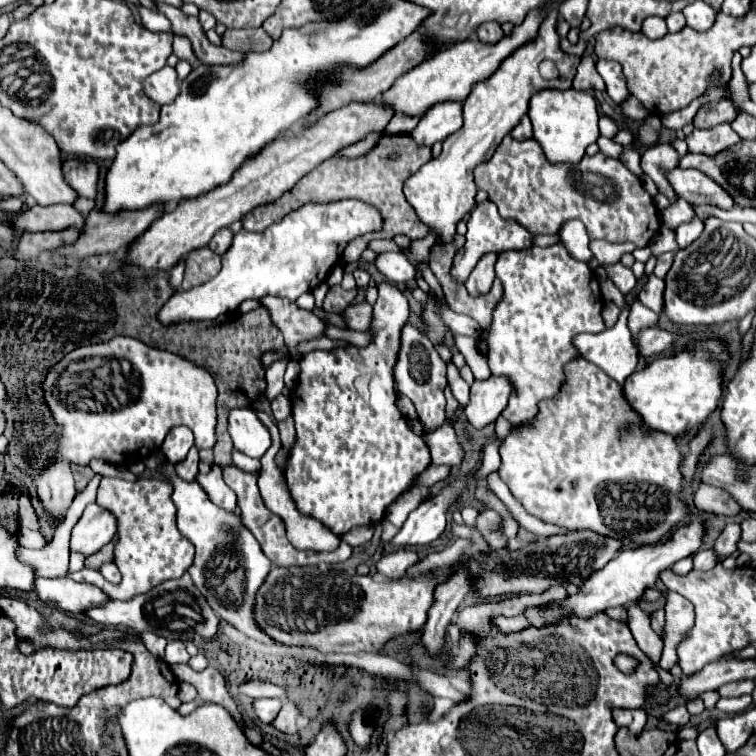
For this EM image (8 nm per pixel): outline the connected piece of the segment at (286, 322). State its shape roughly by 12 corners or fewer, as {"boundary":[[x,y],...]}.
{"boundary":[[263,297],[293,361],[301,341],[325,335],[325,321],[281,297]]}

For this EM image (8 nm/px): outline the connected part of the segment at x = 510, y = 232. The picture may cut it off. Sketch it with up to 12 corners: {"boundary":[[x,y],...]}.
{"boundary":[[491,201],[467,219],[467,243],[453,259],[465,283],[481,255],[531,245],[531,233],[503,219]]}

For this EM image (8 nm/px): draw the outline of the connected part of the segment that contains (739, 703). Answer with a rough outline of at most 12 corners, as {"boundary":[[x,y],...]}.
{"boundary":[[749,695],[721,697],[717,709],[741,713],[749,707]]}

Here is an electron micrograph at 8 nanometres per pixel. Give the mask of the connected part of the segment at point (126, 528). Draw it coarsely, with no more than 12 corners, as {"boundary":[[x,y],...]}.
{"boundary":[[103,477],[117,519],[115,599],[179,579],[195,549],[167,479]]}

